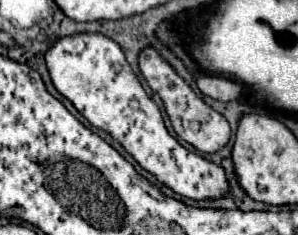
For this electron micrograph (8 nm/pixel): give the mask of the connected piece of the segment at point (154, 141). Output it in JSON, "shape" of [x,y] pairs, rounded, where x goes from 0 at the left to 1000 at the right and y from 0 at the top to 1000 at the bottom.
{"shape":[[[255,145],[201,162],[154,221],[154,281],[188,383],[315,536],[362,562],[430,655],[544,783],[644,851],[725,851],[772,826],[745,706],[611,630],[550,536],[517,426],[483,391],[403,196],[349,145]]]}

